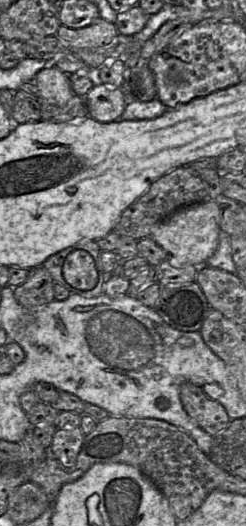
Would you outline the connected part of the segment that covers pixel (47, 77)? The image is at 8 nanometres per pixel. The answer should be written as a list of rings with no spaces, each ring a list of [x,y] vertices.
[[[57,66],[44,67],[35,76],[34,82],[39,90],[39,97],[50,104],[64,106],[75,96],[71,88],[69,75]]]

